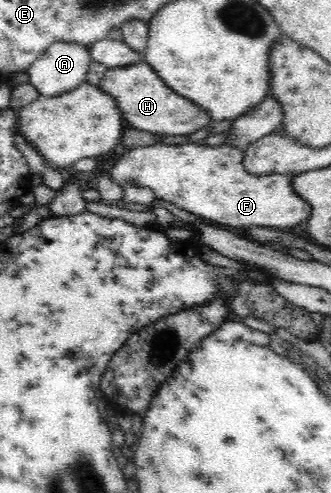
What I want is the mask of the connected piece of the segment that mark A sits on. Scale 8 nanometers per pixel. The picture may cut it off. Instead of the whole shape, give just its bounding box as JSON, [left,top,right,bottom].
[26,41,91,97]

